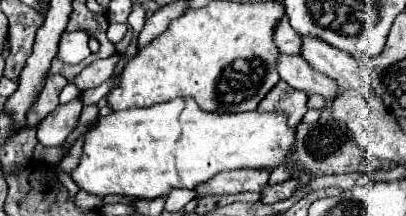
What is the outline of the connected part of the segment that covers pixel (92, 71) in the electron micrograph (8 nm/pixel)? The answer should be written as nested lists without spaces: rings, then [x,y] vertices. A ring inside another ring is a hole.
[[[114,55],[114,57],[108,57],[108,59],[98,59],[98,61],[92,61],[88,67],[84,67],[76,77],[74,77],[74,85],[82,91],[86,89],[94,89],[98,85],[102,85],[114,71],[116,63],[120,61],[120,55]]]

